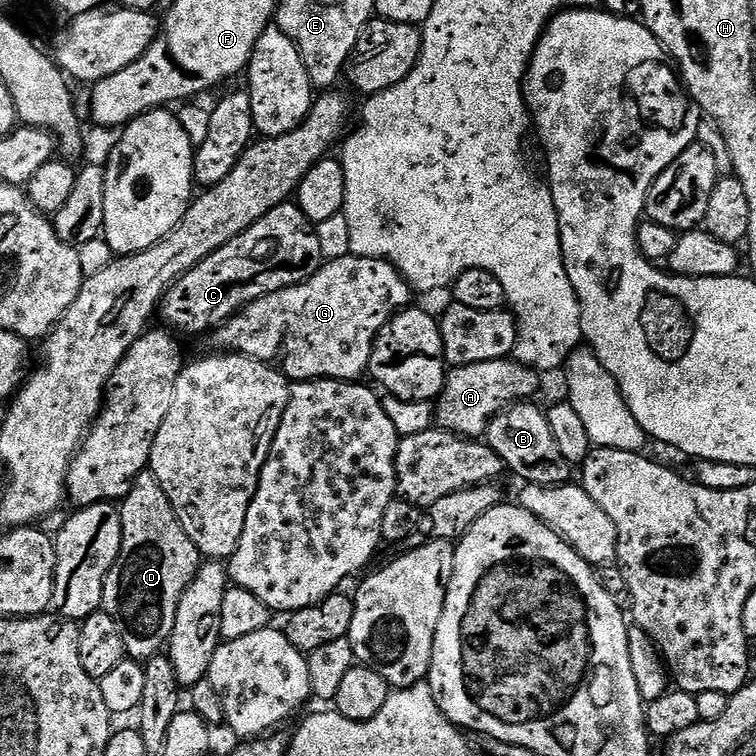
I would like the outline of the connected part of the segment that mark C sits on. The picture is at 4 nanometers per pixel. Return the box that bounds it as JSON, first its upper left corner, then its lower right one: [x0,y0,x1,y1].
[158,202,325,334]

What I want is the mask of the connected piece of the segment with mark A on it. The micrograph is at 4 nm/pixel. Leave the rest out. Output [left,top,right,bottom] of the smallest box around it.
[434,358,541,438]

